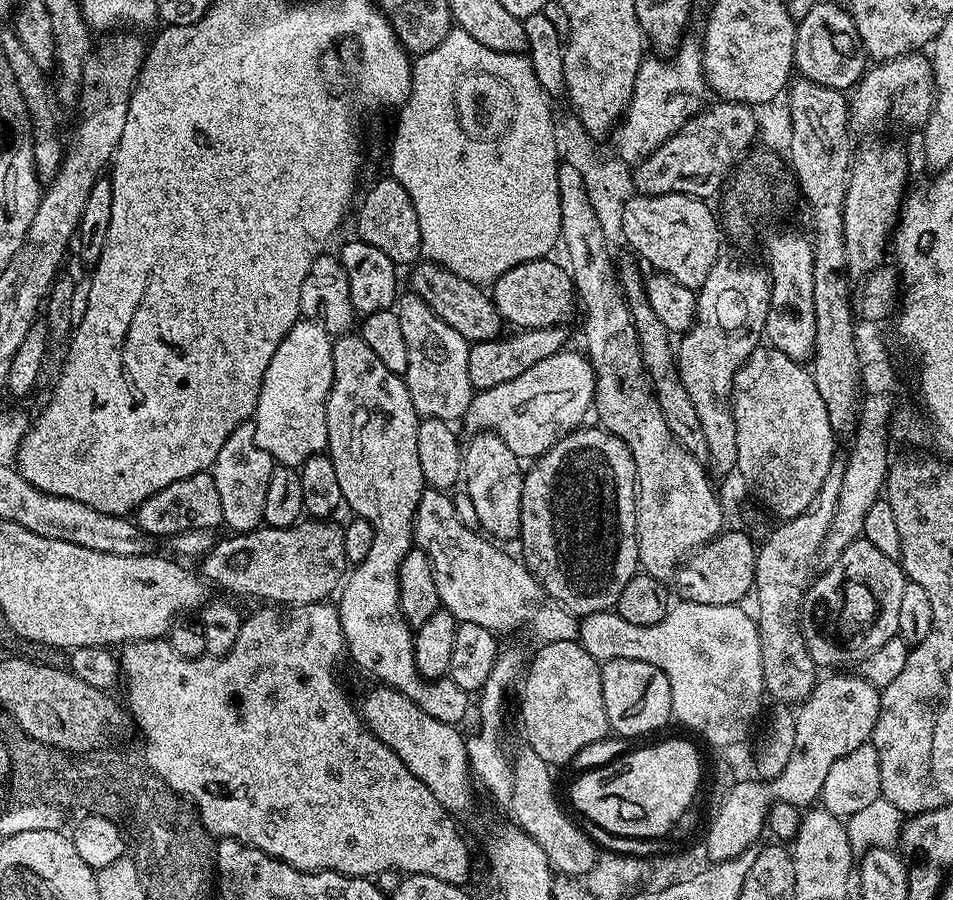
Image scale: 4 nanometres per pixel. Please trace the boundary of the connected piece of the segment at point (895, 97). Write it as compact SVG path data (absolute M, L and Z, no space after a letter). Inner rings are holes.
M919 51L907 52L905 56L899 56L893 60L882 60L873 63L871 67L865 71L864 75L861 76L859 84L856 85L854 91L850 96L850 103L848 106L848 119L850 121L850 128L853 133L856 132L872 132L868 134L876 134L879 128L884 128L888 123L901 124L904 128L916 128L919 129L928 120L929 114L932 112L932 104L936 100L936 83L934 82L934 74L932 73L932 61L927 55L921 54Z

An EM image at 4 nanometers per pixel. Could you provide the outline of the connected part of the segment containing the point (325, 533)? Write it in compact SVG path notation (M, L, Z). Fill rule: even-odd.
M304 518L293 524L290 528L269 528L267 526L261 526L252 532L237 532L229 535L229 540L217 539L215 543L213 543L212 549L199 561L199 575L213 585L215 585L214 583L221 584L228 592L237 592L240 596L253 596L254 599L260 600L256 602L271 602L276 606L295 606L297 604L318 604L327 601L329 597L331 597L328 595L330 595L332 591L333 595L333 593L341 587L342 581L345 579L346 573L350 568L348 559L346 558L346 542L344 541L343 527L341 527L339 523L337 525L332 523L336 522L328 518Z

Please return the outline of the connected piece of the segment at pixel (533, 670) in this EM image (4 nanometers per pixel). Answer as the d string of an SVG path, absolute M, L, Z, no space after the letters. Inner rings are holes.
M563 640L562 642L550 642L549 644L541 643L540 649L532 656L532 661L527 661L526 671L522 676L522 685L524 689L520 692L520 724L524 727L524 736L527 747L534 750L534 754L538 754L538 758L542 758L550 766L556 764L568 764L575 758L579 752L587 750L591 744L596 744L604 735L609 735L608 719L606 718L606 702L602 702L602 674L600 673L601 661L595 660L590 654L586 654L586 650L576 640Z

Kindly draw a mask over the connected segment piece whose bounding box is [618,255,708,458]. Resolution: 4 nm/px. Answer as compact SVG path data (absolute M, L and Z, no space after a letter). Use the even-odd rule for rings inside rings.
M631 255L628 256L619 257L618 260L620 289L624 291L624 298L628 301L628 308L632 312L632 321L636 327L636 337L642 354L644 370L648 374L658 406L662 410L662 418L666 418L666 426L670 426L670 434L674 434L674 438L684 449L697 458L707 457L708 443L706 434L702 434L702 422L698 422L694 402L690 394L686 394L686 386L682 386L680 371L676 368L678 352L674 347L673 337L666 330L666 326L658 322L658 314L654 314L654 310L650 308L650 302L644 293L645 277L640 276L641 265Z

